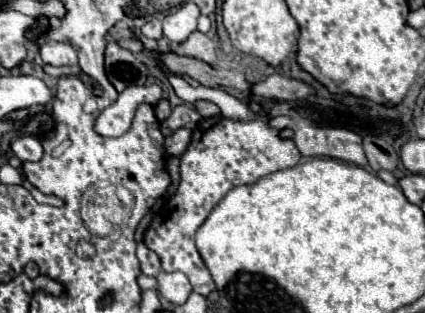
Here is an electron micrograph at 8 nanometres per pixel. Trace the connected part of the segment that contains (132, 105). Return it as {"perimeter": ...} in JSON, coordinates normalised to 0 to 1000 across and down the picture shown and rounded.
{"perimeter":[[[334,272],[334,278],[296,278],[273,329],[249,342],[221,393],[221,419],[240,438],[282,438],[301,419],[311,374],[329,329],[367,335],[381,316],[381,278],[376,272]]]}

